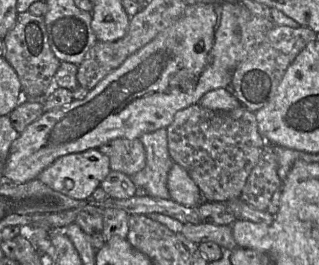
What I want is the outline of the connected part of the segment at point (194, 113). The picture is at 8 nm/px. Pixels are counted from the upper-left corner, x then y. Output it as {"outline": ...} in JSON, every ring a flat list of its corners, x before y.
{"outline":[[190,105,175,114,166,130,171,159,188,172,207,201,238,198,265,146,255,113,243,105,230,111]]}

